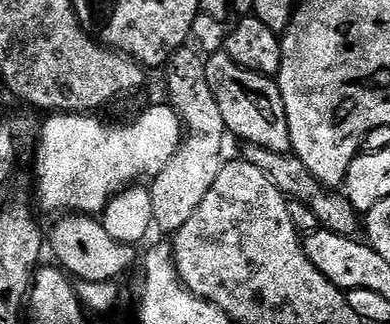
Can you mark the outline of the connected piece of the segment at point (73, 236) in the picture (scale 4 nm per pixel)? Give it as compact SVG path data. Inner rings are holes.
M67 215L55 225L55 230L49 233L49 249L55 252L60 266L72 278L80 277L83 281L115 281L135 261L134 244L123 244L115 241L105 231L102 220L91 215Z

